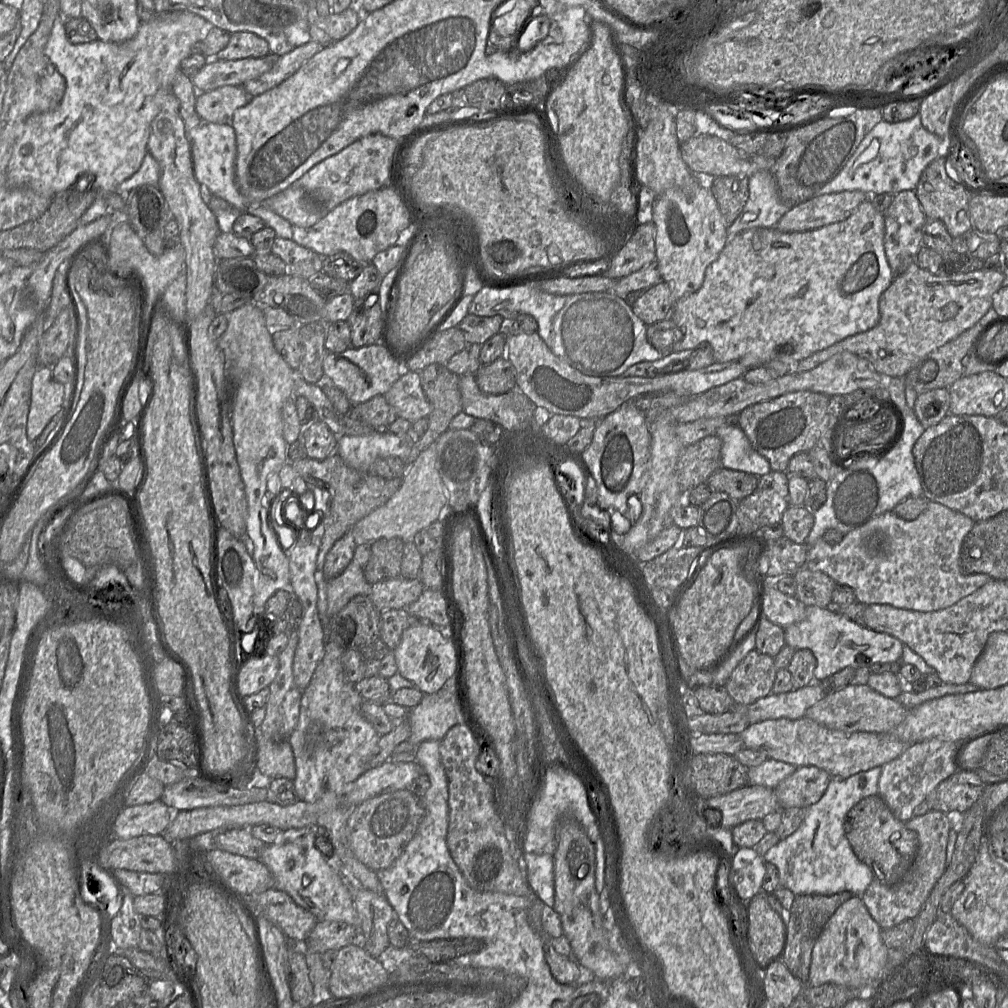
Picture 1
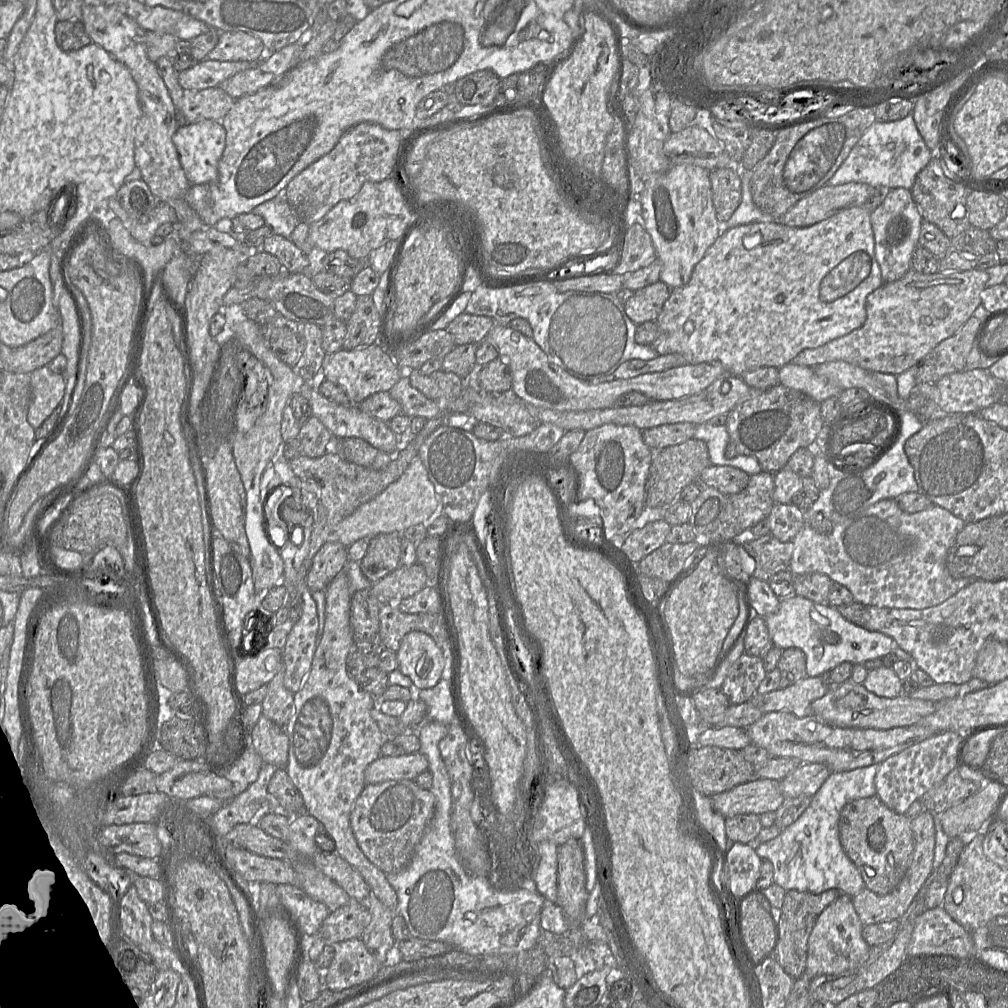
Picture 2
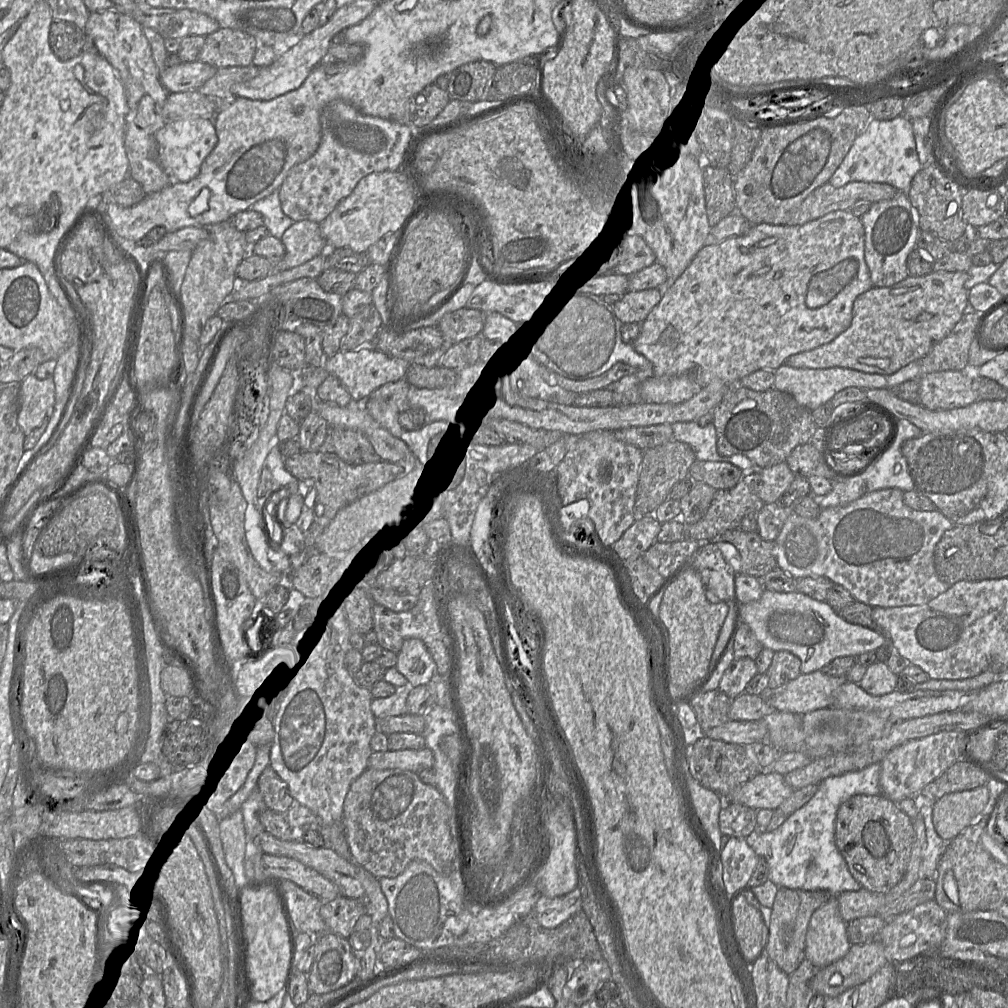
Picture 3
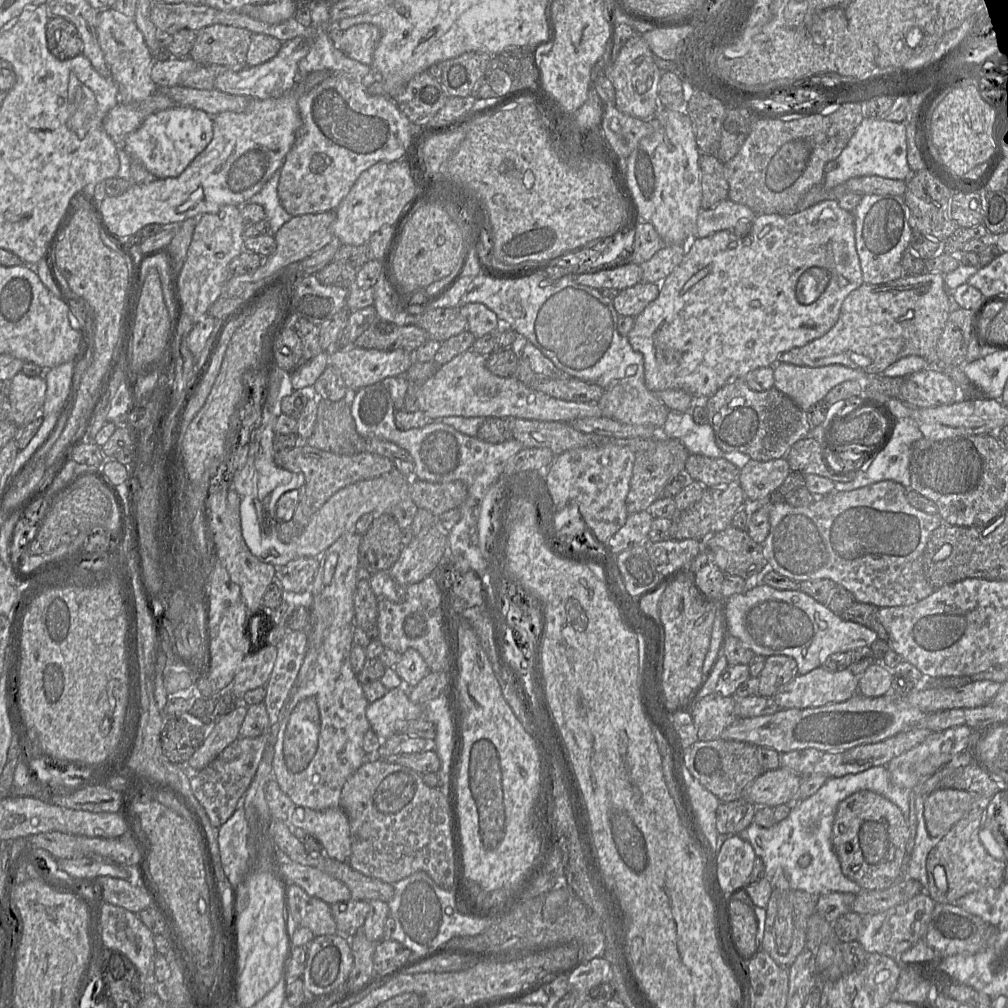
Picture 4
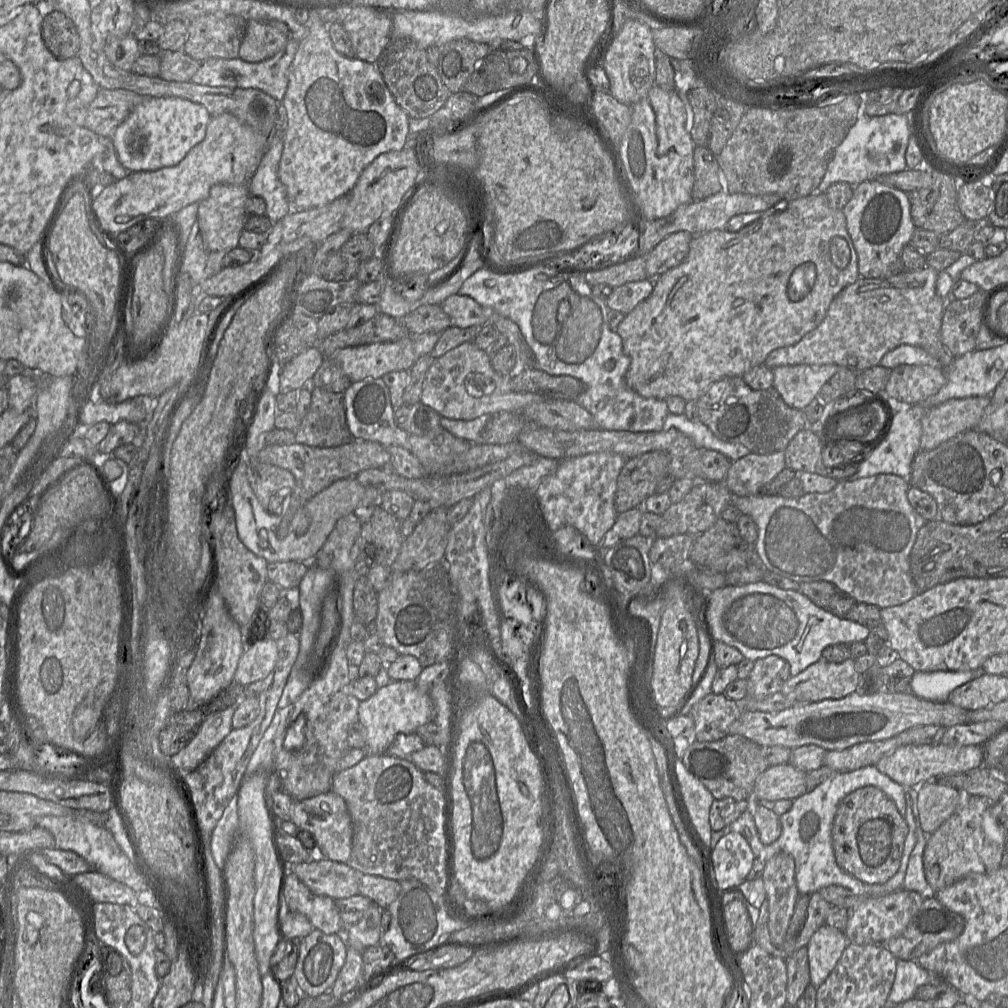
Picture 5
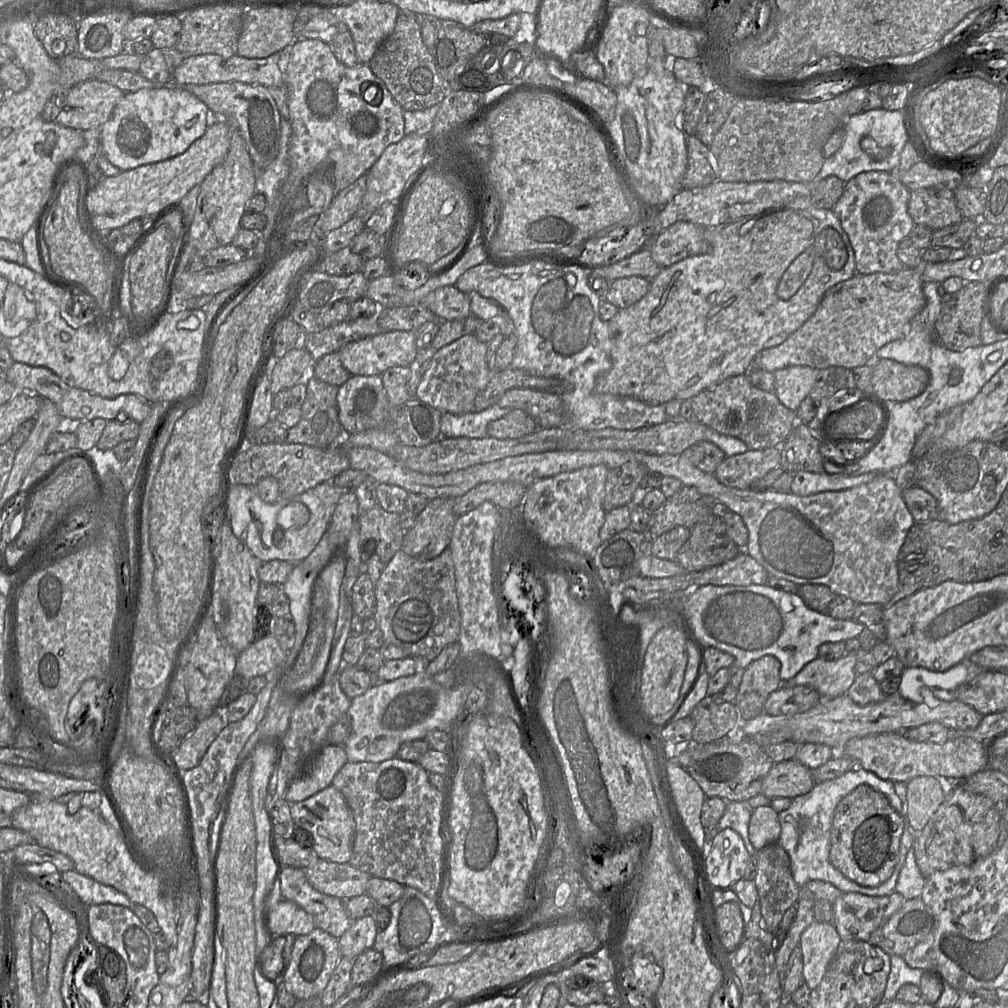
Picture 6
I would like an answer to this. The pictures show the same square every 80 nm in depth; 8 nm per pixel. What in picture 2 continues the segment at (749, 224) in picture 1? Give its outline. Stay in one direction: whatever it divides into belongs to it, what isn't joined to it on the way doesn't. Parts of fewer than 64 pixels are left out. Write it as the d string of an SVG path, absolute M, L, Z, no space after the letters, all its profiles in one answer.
M741 171L742 179L742 200L731 218L722 224L723 229L729 229L736 226L749 224L753 222L772 222L775 219L768 213L758 208L751 196L750 182L752 171Z

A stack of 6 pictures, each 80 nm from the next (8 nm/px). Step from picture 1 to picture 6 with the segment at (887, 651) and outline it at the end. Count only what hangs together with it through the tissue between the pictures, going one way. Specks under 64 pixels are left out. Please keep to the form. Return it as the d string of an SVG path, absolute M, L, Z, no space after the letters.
M704 585L676 591L668 597L679 598L684 615L707 647L731 654L733 665L742 668L765 655L774 656L780 662L782 682L818 658L821 644L857 638L865 628L853 619L837 620L827 613L812 610L798 594L768 585Z

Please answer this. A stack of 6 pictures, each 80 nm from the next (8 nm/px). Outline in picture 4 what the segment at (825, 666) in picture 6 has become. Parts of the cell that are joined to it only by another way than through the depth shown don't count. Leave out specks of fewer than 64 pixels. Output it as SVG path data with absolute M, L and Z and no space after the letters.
M824 666L813 669L804 674L797 675L773 696L781 709L816 708L832 703L846 701L858 692L858 680L848 668L840 671L831 671Z

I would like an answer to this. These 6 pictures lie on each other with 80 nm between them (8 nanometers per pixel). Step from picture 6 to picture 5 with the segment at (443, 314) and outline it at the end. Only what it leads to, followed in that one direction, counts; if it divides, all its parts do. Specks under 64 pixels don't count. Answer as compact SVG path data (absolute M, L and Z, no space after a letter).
M453 294L447 297L440 306L449 316L453 326L467 328L484 326L487 323L484 308L470 296Z

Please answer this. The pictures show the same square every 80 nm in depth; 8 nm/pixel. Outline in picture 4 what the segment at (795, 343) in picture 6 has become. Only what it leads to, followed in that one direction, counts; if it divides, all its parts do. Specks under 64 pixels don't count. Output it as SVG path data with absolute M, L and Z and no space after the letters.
M926 272L904 275L883 284L863 283L846 297L837 322L825 335L782 353L778 362L807 367L839 364L878 375L898 360L916 355L924 358L930 368L947 375L962 390L963 399L984 397L964 374L962 366L945 364L937 356L937 343L947 319L954 308L960 308L954 306L944 275Z

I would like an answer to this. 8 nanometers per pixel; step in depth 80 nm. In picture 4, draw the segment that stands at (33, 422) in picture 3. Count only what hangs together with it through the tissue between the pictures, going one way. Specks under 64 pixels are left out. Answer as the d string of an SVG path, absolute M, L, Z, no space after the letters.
M19 372L7 383L10 420L22 428L41 415L47 383L43 377L28 377Z

